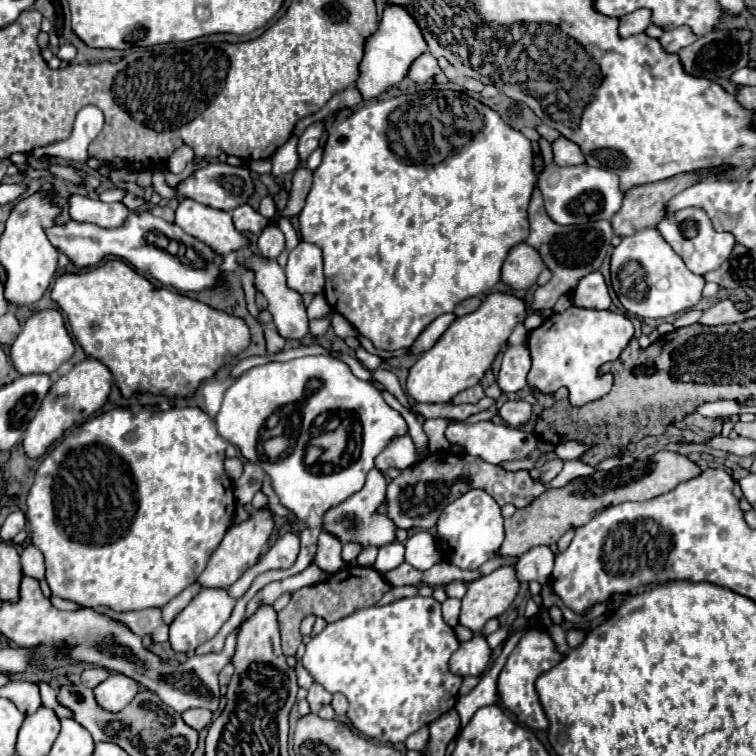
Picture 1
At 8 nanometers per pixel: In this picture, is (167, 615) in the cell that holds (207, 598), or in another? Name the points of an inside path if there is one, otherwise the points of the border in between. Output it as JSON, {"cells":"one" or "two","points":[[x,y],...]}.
{"cells":"two","points":[[169,626],[201,589]]}

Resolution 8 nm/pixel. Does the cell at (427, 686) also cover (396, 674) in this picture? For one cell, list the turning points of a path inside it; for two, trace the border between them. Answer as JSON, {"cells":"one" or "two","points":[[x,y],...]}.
{"cells":"one","points":[[409,689]]}

